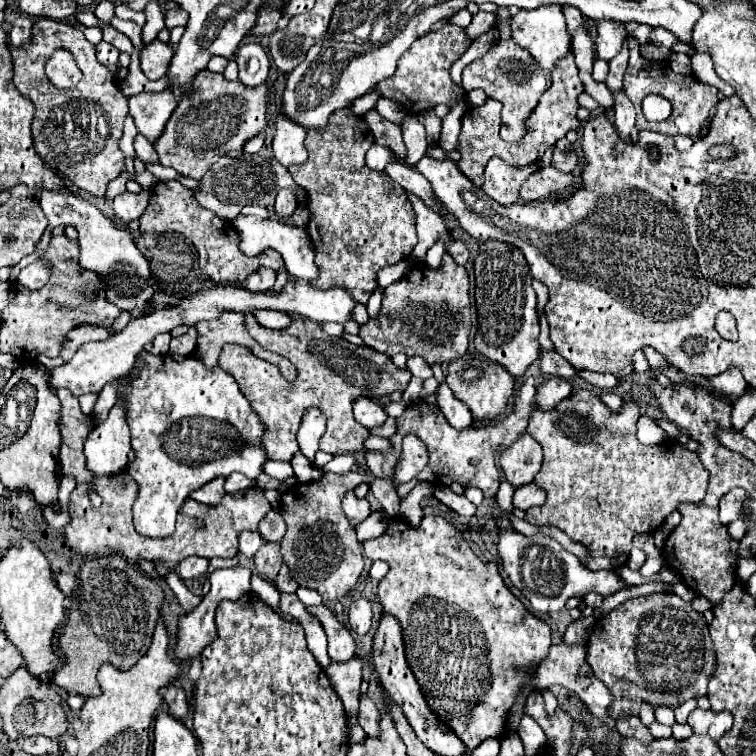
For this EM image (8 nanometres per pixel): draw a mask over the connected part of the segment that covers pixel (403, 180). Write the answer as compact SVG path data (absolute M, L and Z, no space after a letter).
M401 162L389 164L389 166L385 168L385 172L387 172L397 184L401 184L407 192L411 192L411 194L415 194L417 198L421 198L429 210L435 210L439 216L441 216L441 214L447 214L445 206L437 200L437 196L435 196L431 184L425 180L425 176L423 176L421 172L417 172L415 168L409 168L409 166L401 164Z

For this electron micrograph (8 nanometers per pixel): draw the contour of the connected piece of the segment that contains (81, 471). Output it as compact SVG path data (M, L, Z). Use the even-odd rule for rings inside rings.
M59 388L57 392L63 412L61 412L61 470L63 474L71 474L77 484L89 486L89 500L93 506L99 506L99 494L93 488L95 476L93 472L87 472L85 456L83 456L83 444L87 436L91 434L91 428L95 428L95 420L91 414L85 414L79 406L79 400L71 396L71 390Z

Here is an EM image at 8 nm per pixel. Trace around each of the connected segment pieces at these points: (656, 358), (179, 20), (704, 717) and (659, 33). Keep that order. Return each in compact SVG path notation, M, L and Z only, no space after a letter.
M645 346L643 348L643 352L645 352L645 356L647 356L647 360L649 360L649 366L651 368L663 368L667 362L665 362L665 358L655 350L655 348L651 348L651 346Z
M167 10L165 14L165 26L171 30L175 26L187 26L189 14L185 10Z
M695 708L691 716L687 718L695 734L707 734L715 742L731 728L733 716L731 712L711 712L711 710L701 710Z
M655 28L651 34L651 42L657 46L667 46L671 50L679 40L675 40L675 36L671 36L671 32L667 32L665 28Z

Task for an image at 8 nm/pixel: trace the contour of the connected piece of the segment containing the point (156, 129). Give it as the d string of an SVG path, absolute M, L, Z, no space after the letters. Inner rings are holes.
M171 90L141 92L129 98L129 112L135 120L135 126L149 142L155 142L163 134L163 128L175 108L177 98Z

